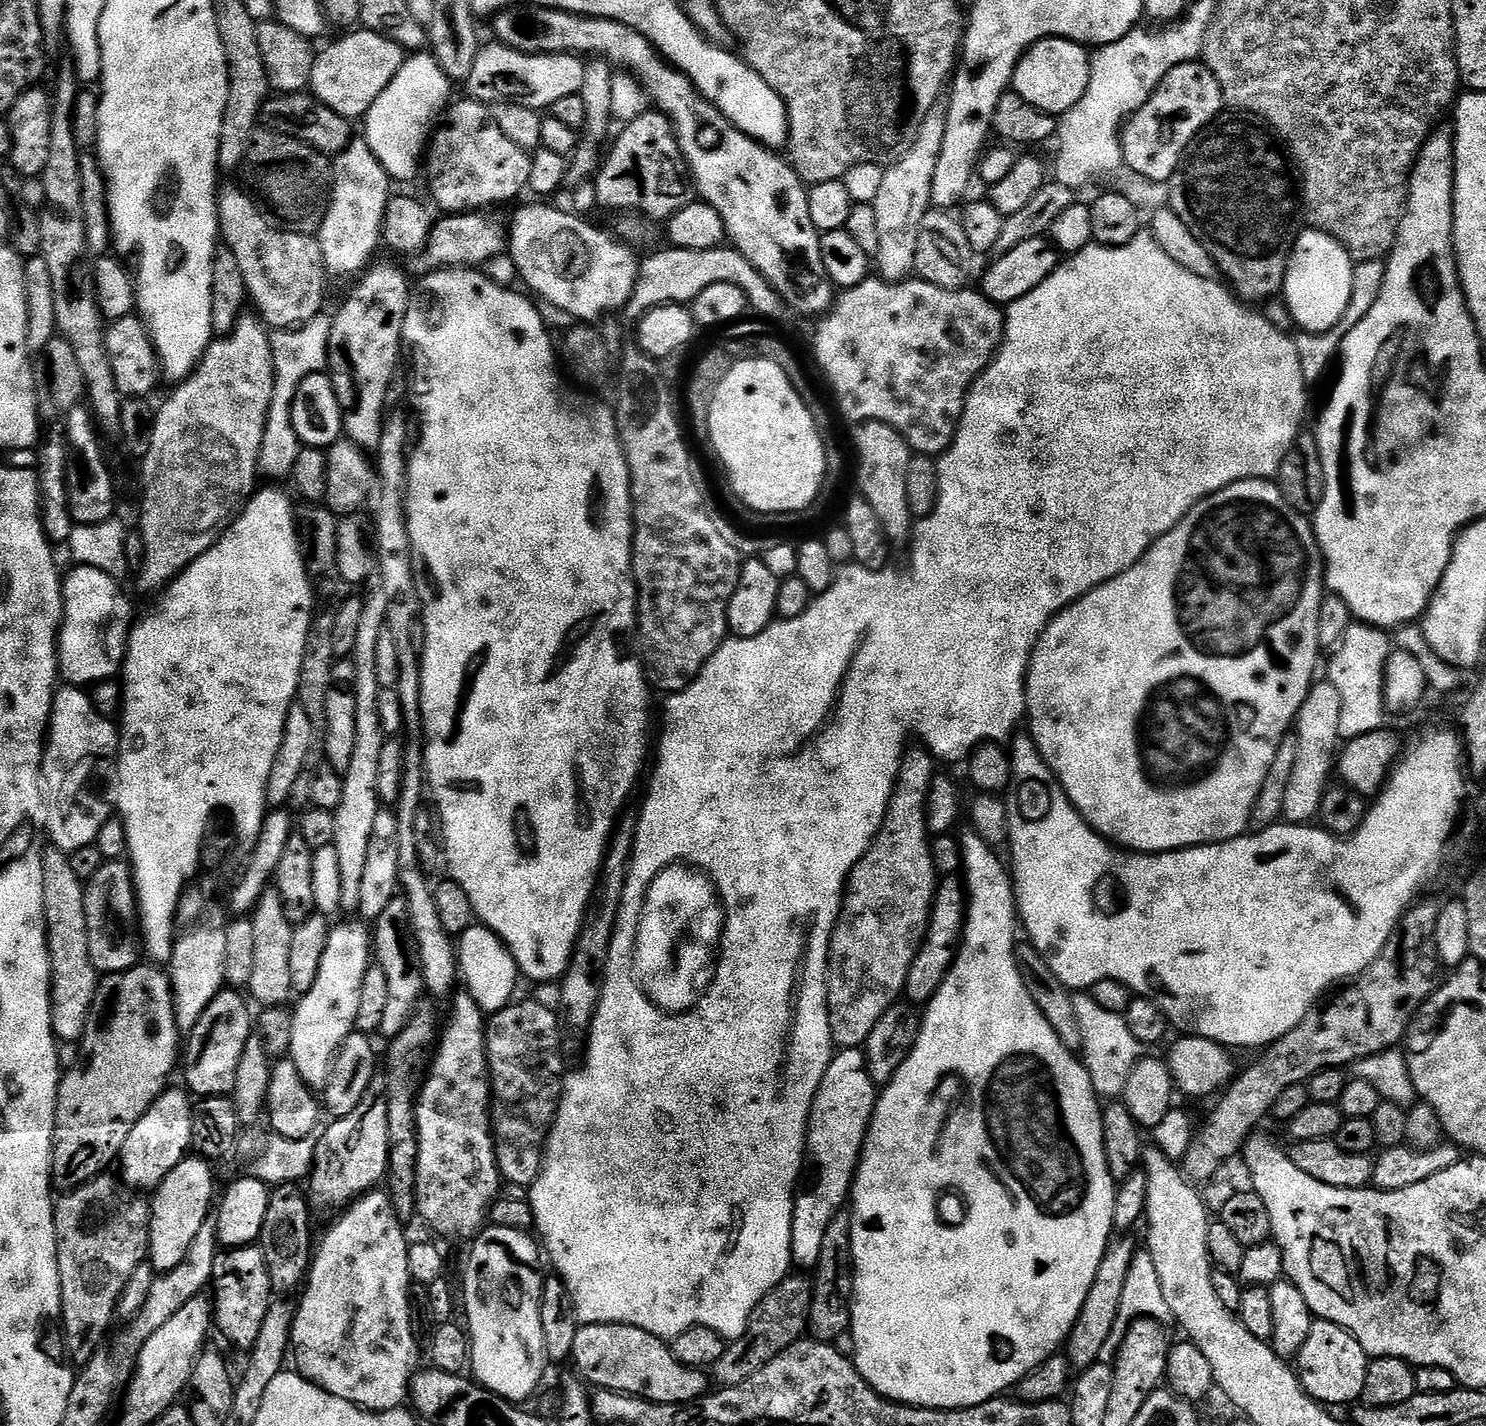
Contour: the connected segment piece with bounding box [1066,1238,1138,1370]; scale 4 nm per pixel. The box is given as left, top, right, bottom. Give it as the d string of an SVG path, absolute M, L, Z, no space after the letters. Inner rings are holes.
M1132 1238L1113 1239L1102 1262L1098 1262L1098 1274L1094 1274L1090 1294L1086 1294L1086 1302L1082 1302L1082 1310L1066 1341L1066 1355L1073 1369L1083 1370L1099 1361L1102 1345L1106 1343L1106 1338L1110 1338L1114 1322L1118 1322L1118 1306L1122 1306L1122 1289L1126 1287L1126 1274L1130 1274L1132 1255L1138 1250L1138 1244L1128 1239Z

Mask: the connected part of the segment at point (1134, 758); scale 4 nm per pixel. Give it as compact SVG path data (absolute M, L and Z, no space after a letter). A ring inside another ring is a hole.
M1239 480L1214 494L1210 494L1174 530L1170 530L1158 542L1154 542L1146 550L1146 554L1130 570L1110 578L1110 582L1100 584L1094 590L1087 592L1082 598L1078 598L1069 608L1064 608L1046 626L1046 630L1036 639L1036 645L1032 651L1032 661L1028 664L1028 679L1024 682L1024 702L1026 705L1026 728L1032 741L1040 752L1040 757L1048 763L1048 769L1056 776L1061 790L1068 795L1068 801L1079 810L1082 818L1092 829L1105 840L1119 846L1124 850L1131 850L1136 854L1155 854L1157 852L1178 852L1181 848L1198 848L1201 844L1221 844L1232 840L1236 836L1243 836L1249 831L1252 823L1252 807L1262 790L1262 782L1266 782L1266 774L1270 770L1270 762L1274 762L1274 754L1278 754L1278 746L1284 736L1289 735L1290 729L1296 723L1296 715L1300 713L1302 702L1306 702L1308 692L1311 690L1316 676L1316 659L1322 654L1322 647L1318 638L1318 614L1320 603L1323 602L1326 593L1324 573L1322 571L1322 557L1318 551L1318 545L1314 535L1314 528L1308 524L1303 515L1296 514L1287 520L1280 512L1289 511L1286 498L1282 494L1279 483L1267 480Z

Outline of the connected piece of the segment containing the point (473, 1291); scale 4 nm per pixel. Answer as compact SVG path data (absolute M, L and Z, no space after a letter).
M485 1227L480 1235L471 1241L472 1253L469 1254L468 1265L464 1268L462 1312L468 1315L466 1327L468 1339L472 1342L471 1375L485 1393L509 1402L524 1402L520 1400L530 1399L544 1376L544 1364L546 1365L540 1313L540 1299L544 1293L546 1276L545 1273L540 1273L541 1245L535 1239L532 1241L532 1238L522 1230Z

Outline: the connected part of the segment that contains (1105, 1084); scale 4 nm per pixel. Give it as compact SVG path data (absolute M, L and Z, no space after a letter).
M1091 994L1073 995L1074 1015L1078 1017L1078 1027L1082 1034L1082 1063L1090 1074L1090 1082L1094 1086L1097 1097L1123 1097L1124 1087L1131 1072L1142 1057L1142 1046L1134 1034L1130 1034L1130 1026L1126 1026L1123 1016L1105 1010L1094 1002Z

